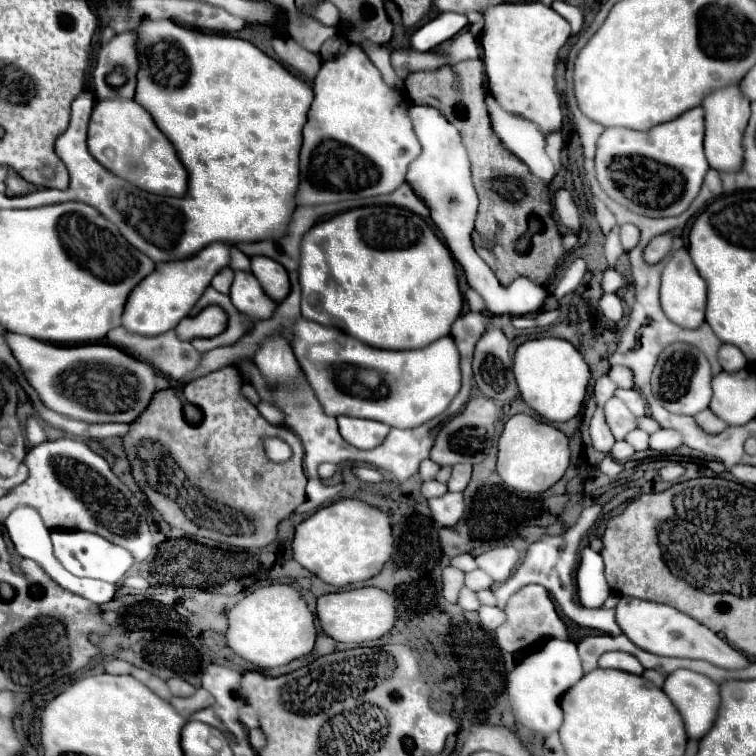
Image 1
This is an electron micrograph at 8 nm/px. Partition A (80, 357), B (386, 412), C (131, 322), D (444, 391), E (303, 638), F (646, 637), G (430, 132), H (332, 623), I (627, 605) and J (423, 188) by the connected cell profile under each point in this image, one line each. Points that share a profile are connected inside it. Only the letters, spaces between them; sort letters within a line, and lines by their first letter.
A
B D
C
E
F I
G J
H

